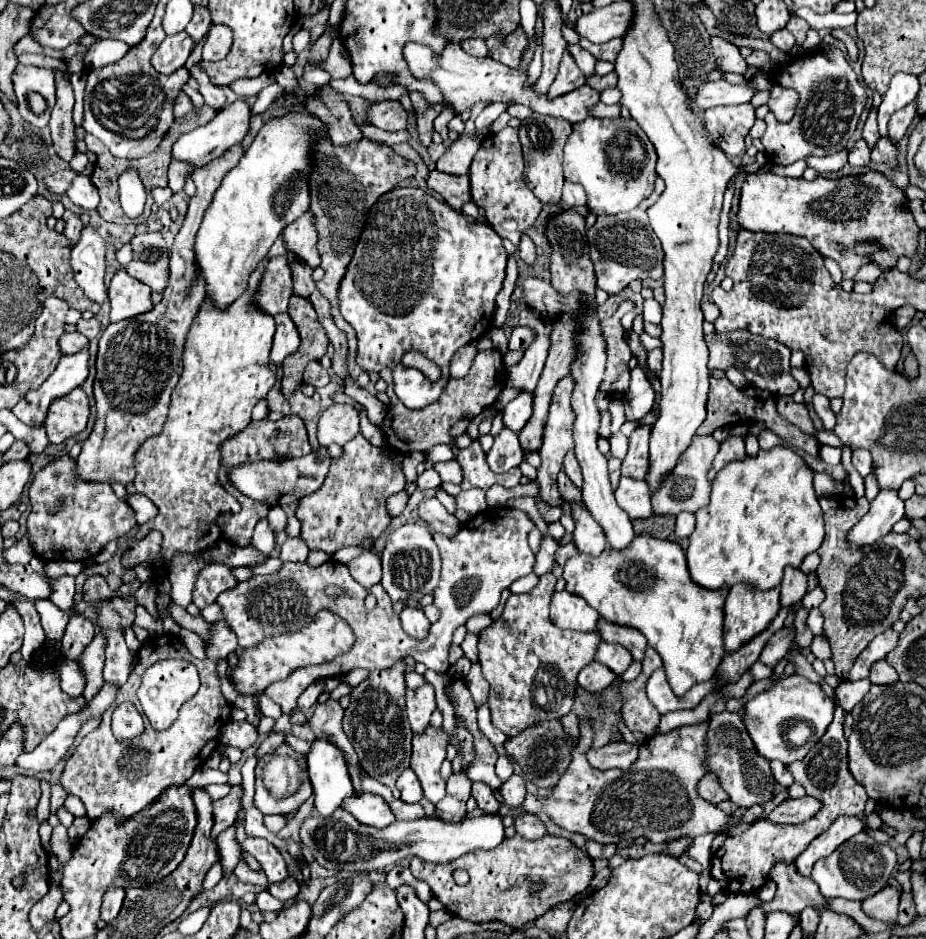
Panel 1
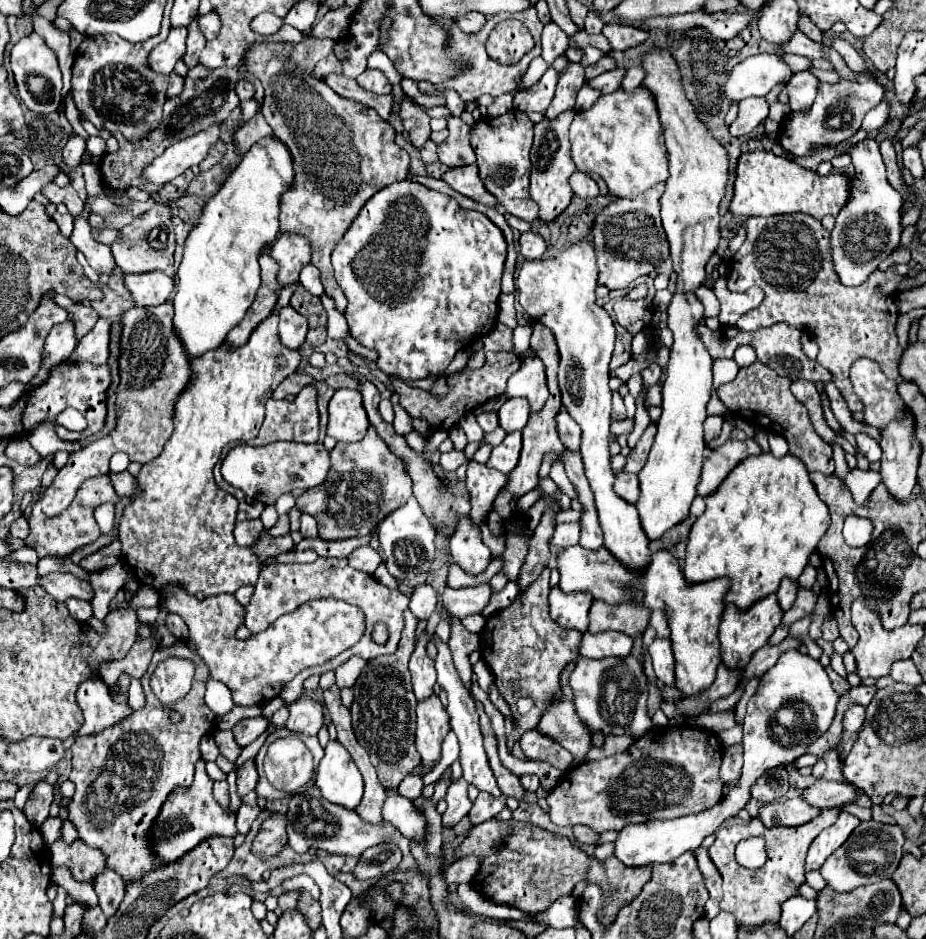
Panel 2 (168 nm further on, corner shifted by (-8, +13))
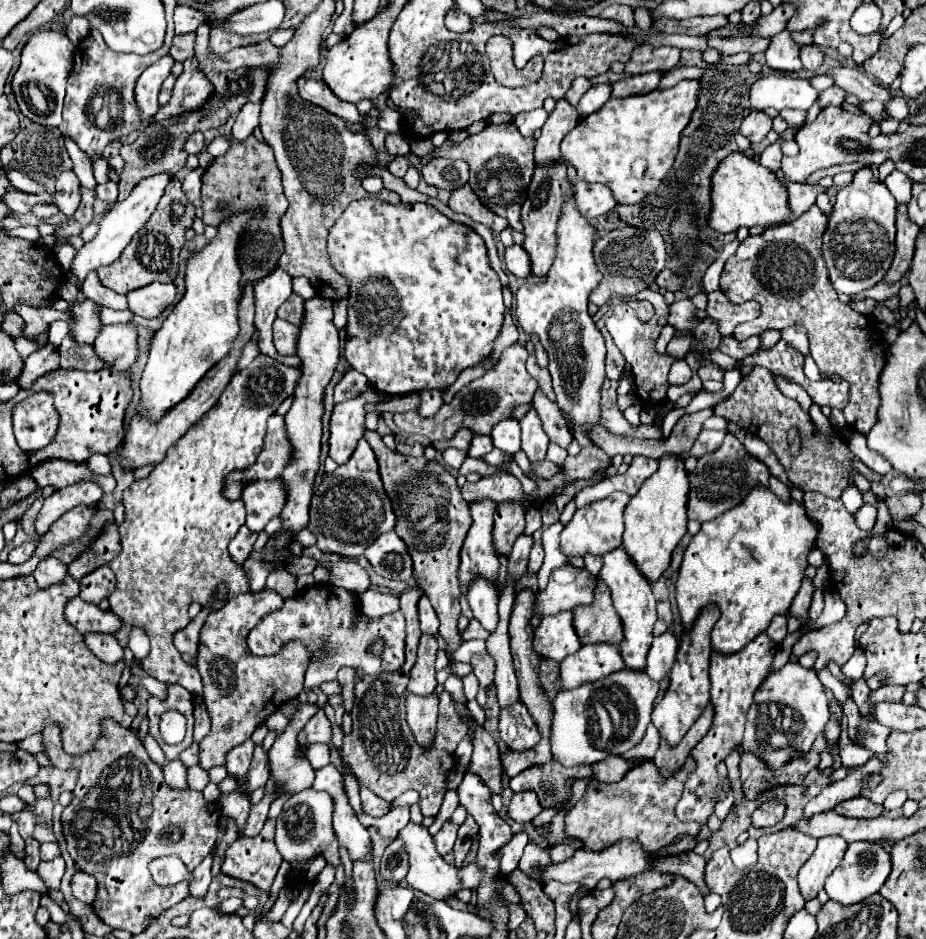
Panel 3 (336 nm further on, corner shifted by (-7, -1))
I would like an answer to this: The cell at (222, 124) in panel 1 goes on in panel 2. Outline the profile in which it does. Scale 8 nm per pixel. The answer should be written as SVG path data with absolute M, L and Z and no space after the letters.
M215 124L209 130L199 132L197 136L185 138L185 140L169 146L159 158L155 158L141 172L141 180L149 182L149 184L165 186L175 176L183 174L187 168L197 166L205 158L205 154L209 152L209 148L217 142L219 128L221 128L221 124Z

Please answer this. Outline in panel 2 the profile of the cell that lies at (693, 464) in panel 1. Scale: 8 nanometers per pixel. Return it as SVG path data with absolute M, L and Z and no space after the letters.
M707 416L707 420L703 422L705 434L707 434L707 442L721 434L721 426L723 426L723 416Z

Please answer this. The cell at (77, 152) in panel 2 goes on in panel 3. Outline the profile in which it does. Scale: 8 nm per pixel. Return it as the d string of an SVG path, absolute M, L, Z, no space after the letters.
M66 170L60 174L60 180L56 184L56 192L54 192L54 200L56 206L60 208L60 212L64 212L66 216L72 216L80 204L80 182L74 174L74 170Z

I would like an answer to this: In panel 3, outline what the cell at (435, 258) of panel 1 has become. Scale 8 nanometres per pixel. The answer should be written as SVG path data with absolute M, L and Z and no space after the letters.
M376 198L356 200L350 204L350 208L338 218L334 228L330 230L328 256L330 256L332 268L338 274L346 276L348 288L350 288L348 326L346 326L348 338L346 338L344 356L350 362L350 366L354 370L362 372L368 378L368 382L372 384L372 388L376 388L378 392L386 392L392 396L404 396L404 394L414 394L414 392L432 390L432 388L448 388L450 384L454 384L454 380L458 378L458 374L462 370L478 364L480 360L484 360L492 354L492 342L498 336L498 330L500 330L502 320L504 320L502 282L490 266L484 240L470 226L452 222L450 218L446 218L442 212L438 212L434 206L428 206L428 204L404 204L404 202L388 204L388 202L380 202Z

